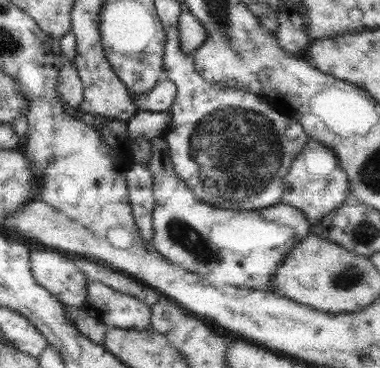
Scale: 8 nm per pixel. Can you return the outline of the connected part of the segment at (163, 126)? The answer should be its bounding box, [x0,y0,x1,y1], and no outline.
[126,111,171,144]

